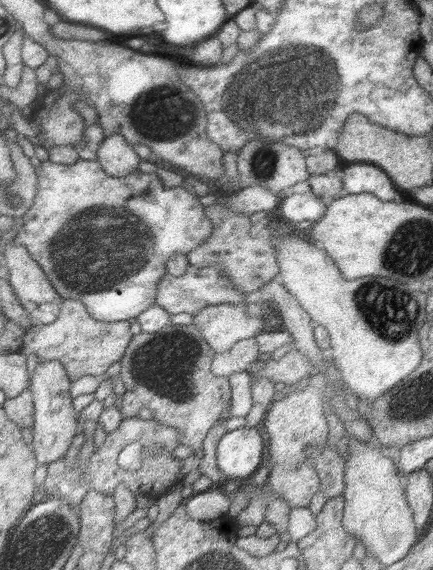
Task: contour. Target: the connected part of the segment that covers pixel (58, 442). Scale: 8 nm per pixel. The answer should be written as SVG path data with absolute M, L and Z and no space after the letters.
M59 360L39 362L39 366L31 378L31 384L29 384L29 390L33 394L33 406L35 406L35 424L31 428L33 442L29 448L35 454L37 466L41 466L41 464L49 466L49 464L61 460L65 456L71 440L77 436L77 428L79 428L77 416L79 414L73 412L73 406L71 406L73 398L69 396L69 388L71 388L71 380L67 376L65 366Z

